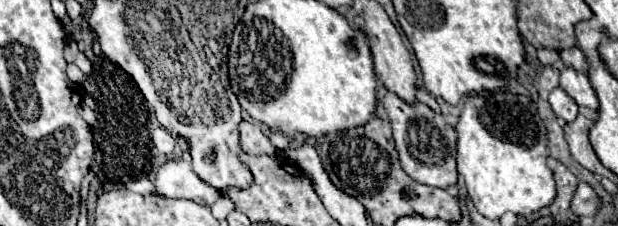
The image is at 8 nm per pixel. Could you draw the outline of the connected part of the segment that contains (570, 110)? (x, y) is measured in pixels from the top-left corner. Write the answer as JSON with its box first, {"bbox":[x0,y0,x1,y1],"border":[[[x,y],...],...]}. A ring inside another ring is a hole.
{"bbox":[549,88,577,122],"border":[[[555,88],[551,94],[549,94],[549,102],[551,102],[551,108],[553,112],[563,118],[565,122],[573,122],[577,118],[577,104],[571,96],[565,94],[565,90],[561,88]]]}

